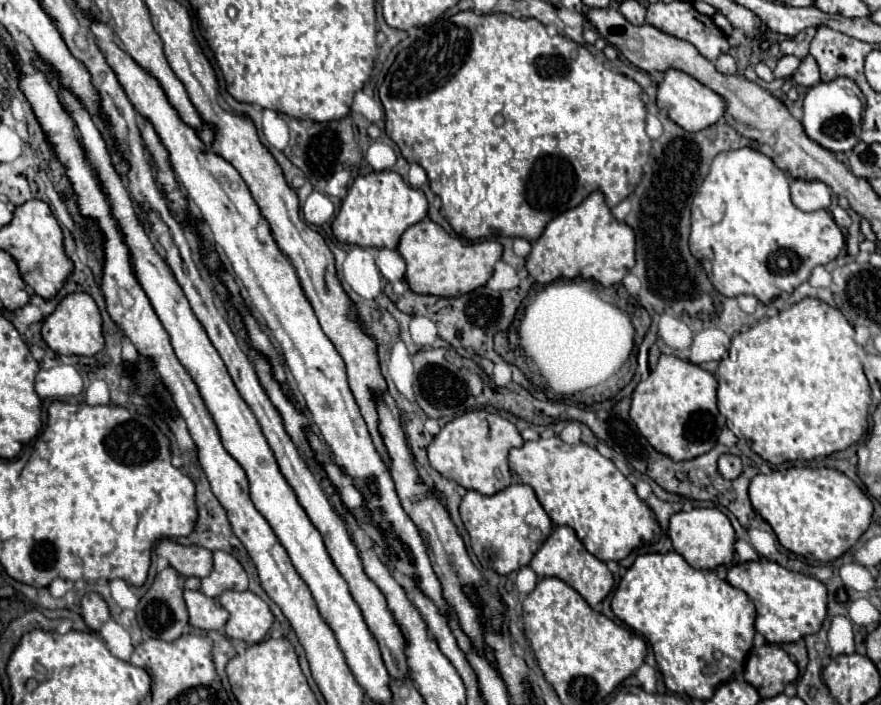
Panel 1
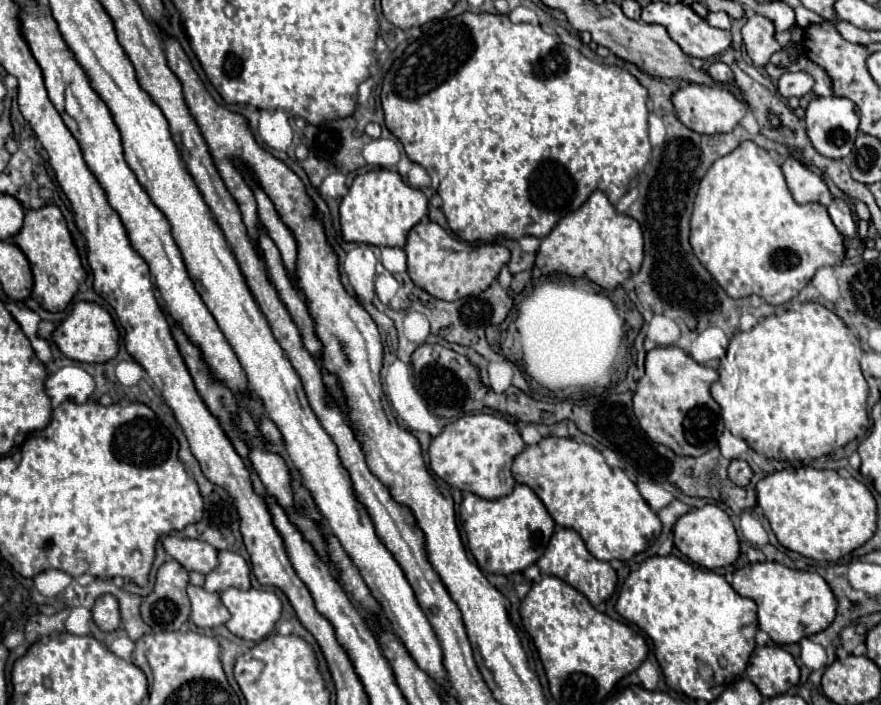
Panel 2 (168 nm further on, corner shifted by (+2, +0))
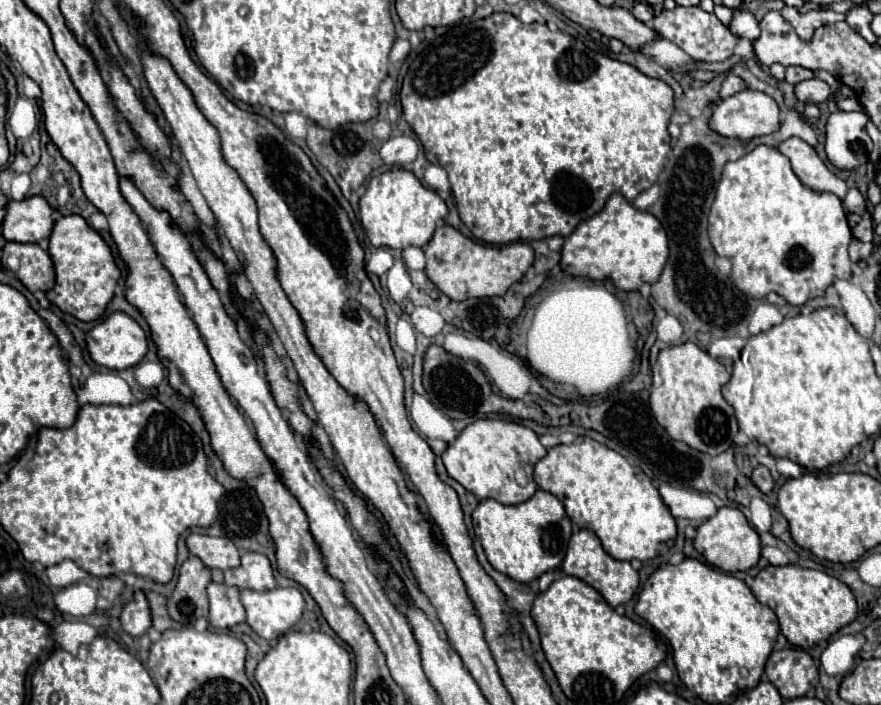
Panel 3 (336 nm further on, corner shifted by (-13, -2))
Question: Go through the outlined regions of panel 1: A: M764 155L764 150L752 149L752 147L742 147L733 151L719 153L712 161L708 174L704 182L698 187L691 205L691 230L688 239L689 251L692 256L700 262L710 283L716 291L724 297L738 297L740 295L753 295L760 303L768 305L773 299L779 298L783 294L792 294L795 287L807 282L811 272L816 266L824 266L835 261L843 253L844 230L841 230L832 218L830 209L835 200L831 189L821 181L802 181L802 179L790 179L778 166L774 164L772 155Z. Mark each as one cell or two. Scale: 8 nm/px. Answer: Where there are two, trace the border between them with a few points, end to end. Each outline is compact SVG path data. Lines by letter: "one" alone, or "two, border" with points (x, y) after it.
A: two, border (790, 179), (788, 182), (790, 200), (798, 208), (804, 211), (822, 208), (829, 210)

